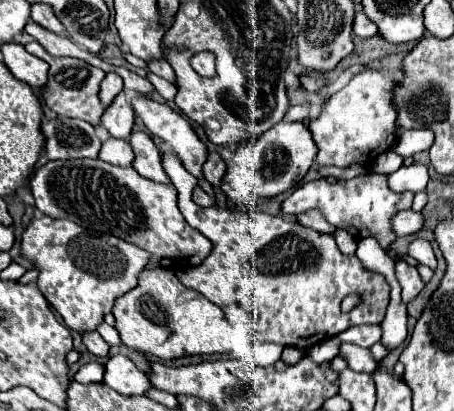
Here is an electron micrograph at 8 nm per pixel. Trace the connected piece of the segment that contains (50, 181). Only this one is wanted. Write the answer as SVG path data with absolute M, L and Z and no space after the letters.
M49 160L43 168L35 172L35 176L29 182L29 188L35 196L35 206L51 216L51 218L67 218L83 228L99 230L99 232L111 232L115 236L121 236L127 242L133 242L141 248L145 248L151 254L151 262L169 268L169 270L179 270L179 268L189 268L197 266L205 260L205 256L211 252L211 242L199 234L195 228L191 228L183 214L177 208L177 190L173 184L157 184L151 182L143 176L139 176L131 166L121 168L107 164L103 160Z

